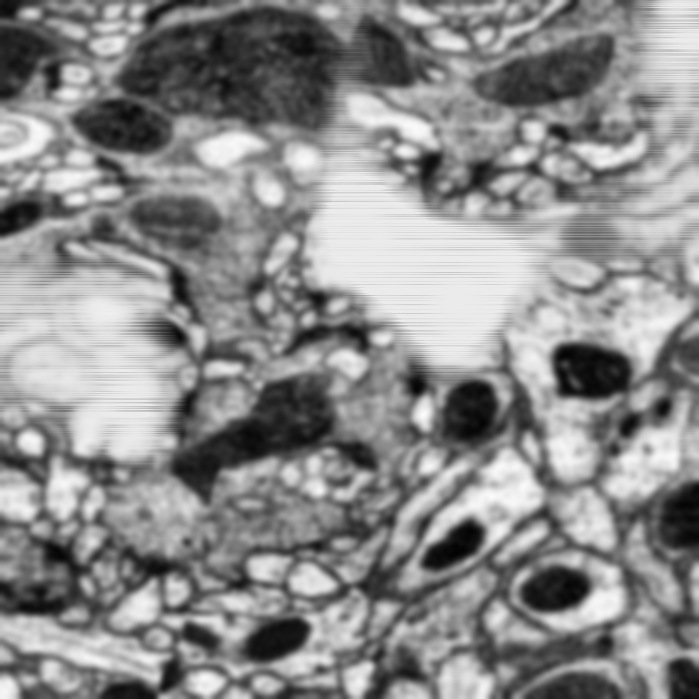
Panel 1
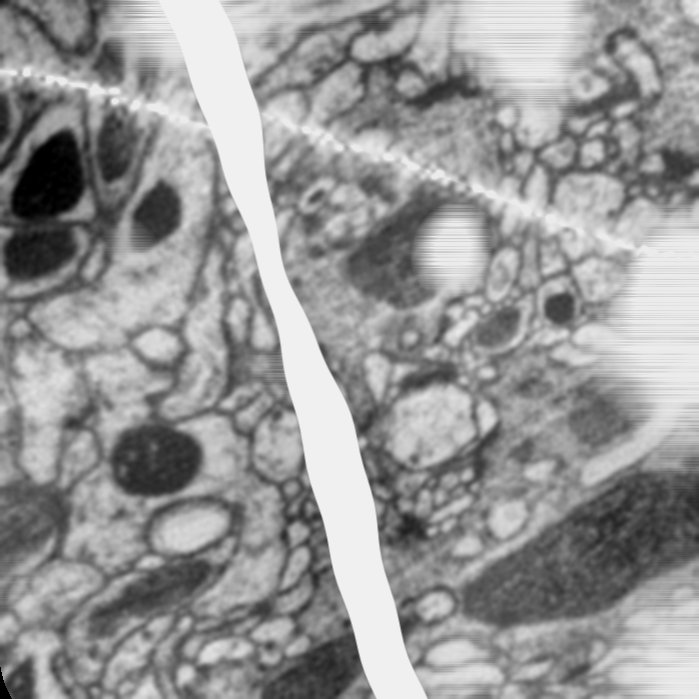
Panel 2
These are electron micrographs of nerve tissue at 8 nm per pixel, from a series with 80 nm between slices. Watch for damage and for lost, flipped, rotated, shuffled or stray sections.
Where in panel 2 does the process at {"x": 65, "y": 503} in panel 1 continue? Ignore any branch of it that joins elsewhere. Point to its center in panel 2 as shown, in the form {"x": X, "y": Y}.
{"x": 536, "y": 126}

